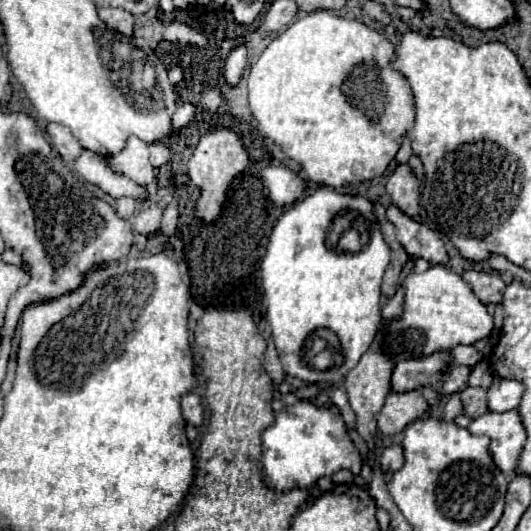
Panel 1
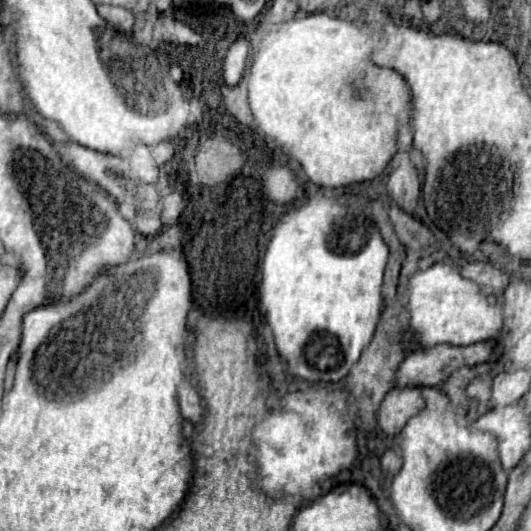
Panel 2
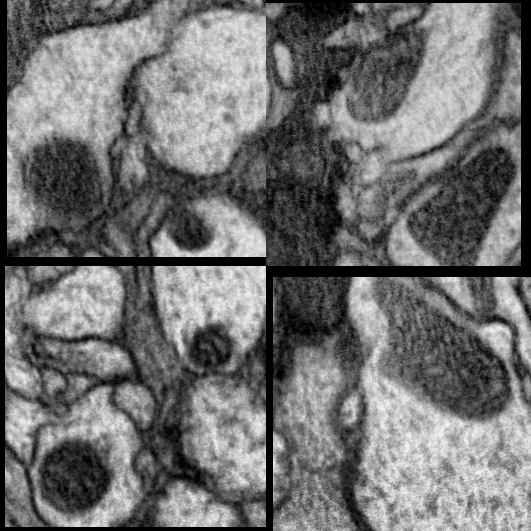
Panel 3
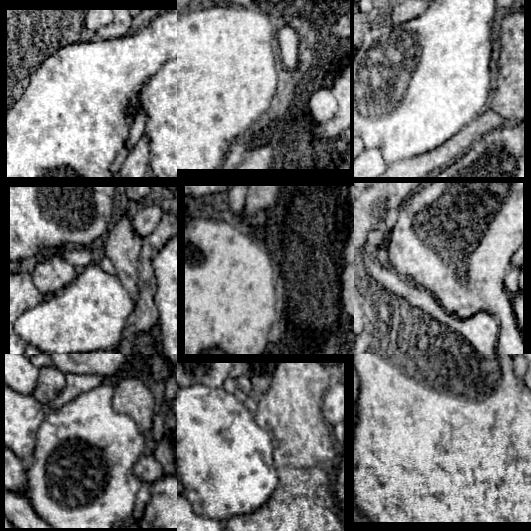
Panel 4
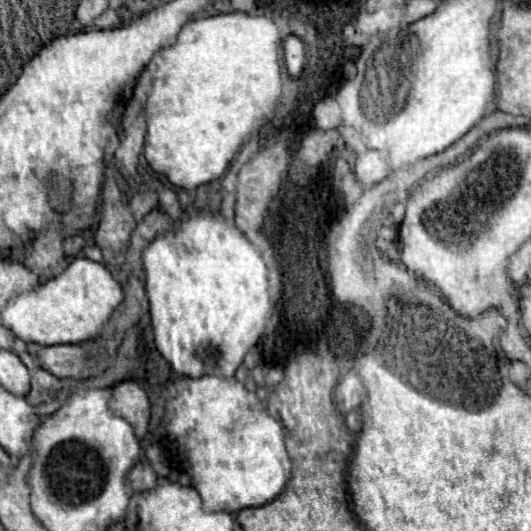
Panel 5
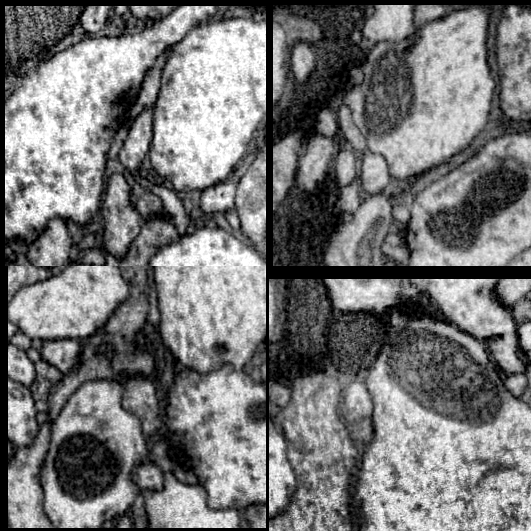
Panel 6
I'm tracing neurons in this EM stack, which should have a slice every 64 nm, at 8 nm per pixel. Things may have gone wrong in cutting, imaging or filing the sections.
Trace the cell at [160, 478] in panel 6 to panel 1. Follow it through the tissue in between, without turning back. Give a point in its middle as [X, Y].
[391, 460]

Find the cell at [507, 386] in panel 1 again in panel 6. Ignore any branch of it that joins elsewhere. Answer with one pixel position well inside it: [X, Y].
[16, 366]

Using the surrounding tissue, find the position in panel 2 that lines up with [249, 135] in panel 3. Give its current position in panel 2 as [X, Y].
[287, 144]

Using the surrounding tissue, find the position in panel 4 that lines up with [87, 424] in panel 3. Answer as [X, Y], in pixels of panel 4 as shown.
[86, 425]

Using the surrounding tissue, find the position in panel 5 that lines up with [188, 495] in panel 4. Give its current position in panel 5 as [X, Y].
[199, 486]

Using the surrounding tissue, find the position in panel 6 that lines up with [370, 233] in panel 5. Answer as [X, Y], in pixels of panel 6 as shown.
[377, 238]

